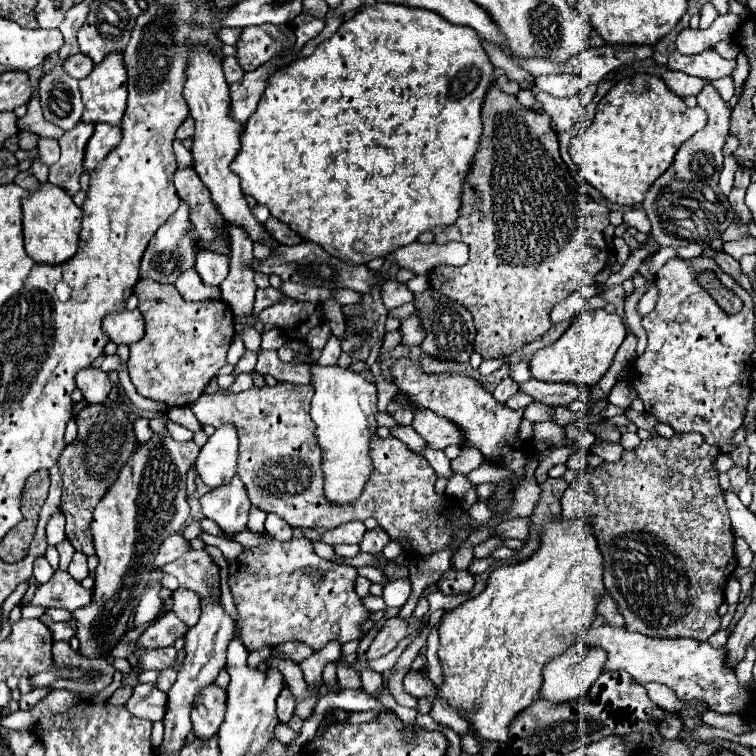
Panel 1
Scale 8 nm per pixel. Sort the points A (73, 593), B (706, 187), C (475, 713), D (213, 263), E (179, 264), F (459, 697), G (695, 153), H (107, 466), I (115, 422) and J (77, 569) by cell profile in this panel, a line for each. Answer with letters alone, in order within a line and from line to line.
A
B G
C F
D
E
H I
J

